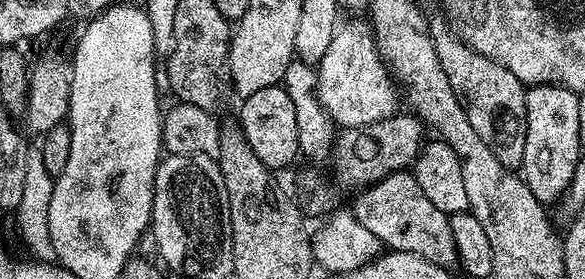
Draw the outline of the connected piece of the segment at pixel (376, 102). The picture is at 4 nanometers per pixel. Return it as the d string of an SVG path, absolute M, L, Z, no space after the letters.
M366 19L351 20L348 24L340 23L333 34L333 42L329 42L329 50L325 50L317 65L319 104L327 112L331 123L340 129L363 128L367 124L376 124L378 120L396 115L398 108L395 107L399 100L395 97L395 88L397 89L396 81L379 54L379 46L375 42L370 23Z

